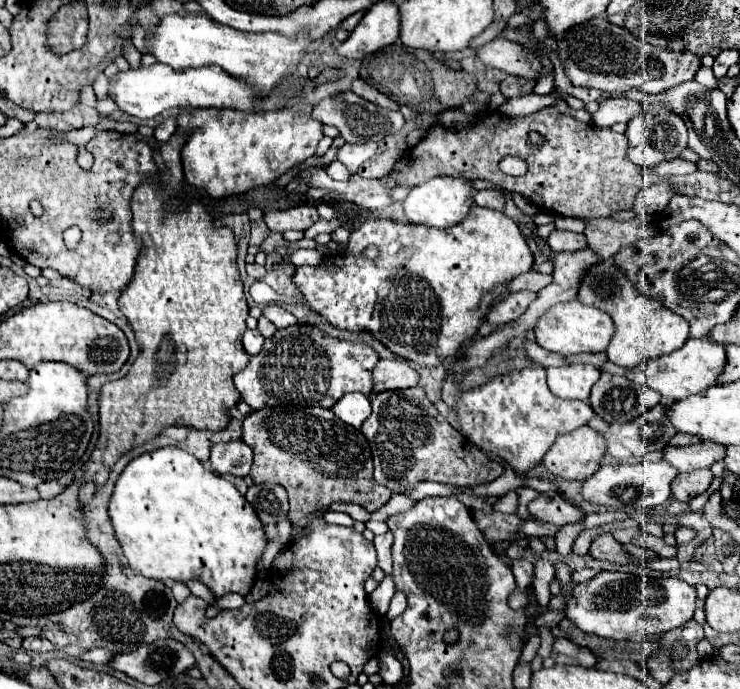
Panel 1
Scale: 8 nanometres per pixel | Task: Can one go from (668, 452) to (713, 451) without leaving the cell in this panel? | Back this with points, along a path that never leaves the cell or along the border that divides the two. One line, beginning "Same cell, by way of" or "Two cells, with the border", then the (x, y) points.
Same cell, by way of (690, 457)

